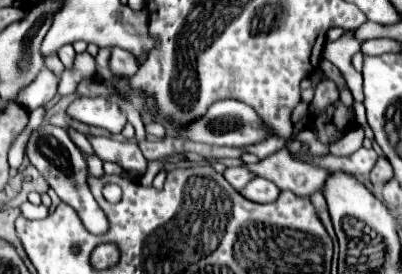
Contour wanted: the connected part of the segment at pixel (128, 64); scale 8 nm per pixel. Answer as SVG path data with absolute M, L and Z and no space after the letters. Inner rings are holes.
M113 48L111 50L111 60L109 60L109 68L115 76L133 76L135 70L139 68L139 60L135 58L135 54L127 54L127 50L123 48Z

